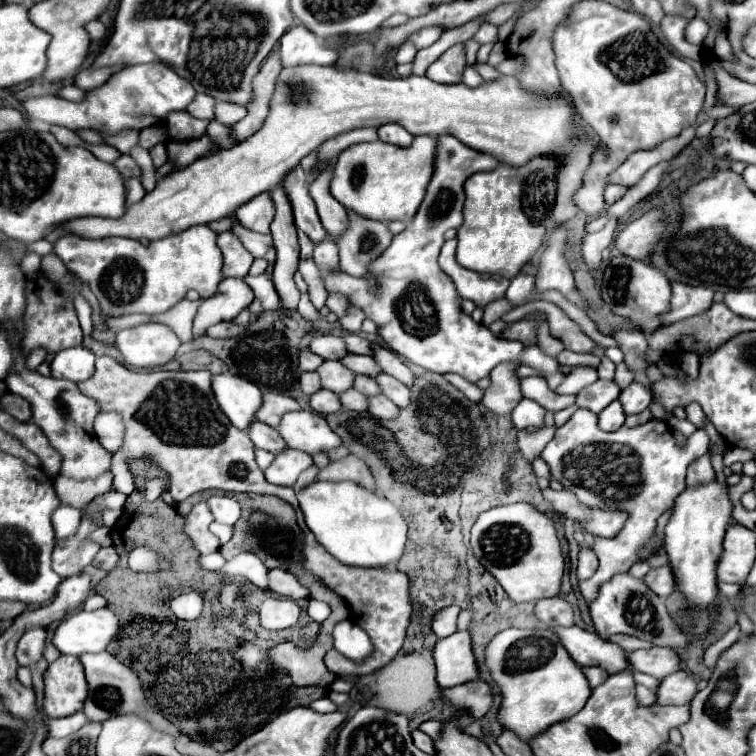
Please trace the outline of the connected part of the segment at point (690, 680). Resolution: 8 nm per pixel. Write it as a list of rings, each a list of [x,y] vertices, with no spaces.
[[[679,671],[661,681],[657,689],[657,703],[659,705],[687,705],[695,695],[697,695],[697,679],[687,671]]]

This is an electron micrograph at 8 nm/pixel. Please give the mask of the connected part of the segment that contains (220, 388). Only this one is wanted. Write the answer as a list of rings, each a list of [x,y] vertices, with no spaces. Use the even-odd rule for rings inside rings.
[[[219,373],[211,379],[211,389],[223,413],[237,429],[247,429],[259,409],[261,391],[251,383],[231,373]]]

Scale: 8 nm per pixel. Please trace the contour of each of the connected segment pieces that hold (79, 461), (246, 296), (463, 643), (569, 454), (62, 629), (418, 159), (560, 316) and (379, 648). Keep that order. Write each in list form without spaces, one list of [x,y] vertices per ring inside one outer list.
[[[19,359],[15,363],[5,383],[11,393],[17,393],[29,401],[33,413],[31,421],[43,429],[51,447],[55,447],[61,453],[63,461],[59,475],[83,481],[83,479],[95,479],[111,469],[111,453],[103,449],[93,431],[93,419],[101,413],[101,407],[95,399],[83,395],[77,383],[43,377],[37,371],[29,371],[25,367],[25,359]]]
[[[223,279],[215,295],[203,299],[199,305],[193,321],[193,337],[203,337],[215,323],[235,319],[251,301],[253,291],[243,279]]]
[[[457,631],[435,645],[437,681],[441,687],[455,687],[479,677],[477,659],[469,631]]]
[[[577,409],[573,417],[557,429],[541,453],[551,469],[551,477],[575,493],[585,507],[629,513],[621,533],[615,537],[595,537],[593,549],[599,557],[599,569],[593,577],[579,583],[587,603],[595,599],[597,587],[603,581],[609,581],[615,573],[629,571],[641,561],[641,551],[655,537],[657,519],[671,509],[675,497],[685,489],[689,463],[707,451],[709,435],[705,429],[697,429],[685,447],[677,447],[671,429],[663,421],[651,419],[633,429],[621,427],[617,433],[607,433],[597,425],[597,415],[589,409]]]
[[[111,609],[99,611],[79,611],[65,617],[55,635],[53,645],[67,655],[83,655],[83,653],[101,653],[107,645],[117,637],[121,623]]]
[[[417,135],[409,147],[383,141],[357,143],[339,153],[333,165],[331,195],[347,209],[377,221],[411,221],[433,177],[437,137]]]
[[[531,301],[525,305],[515,307],[513,311],[505,313],[501,319],[505,323],[513,323],[521,317],[525,317],[531,311],[545,311],[547,319],[549,319],[549,327],[551,327],[551,335],[559,341],[563,341],[565,349],[575,353],[586,353],[589,349],[593,349],[593,341],[579,329],[579,325],[575,321],[571,321],[557,305],[549,303],[549,301]]]
[[[303,527],[305,533],[305,567],[319,577],[327,587],[331,587],[337,595],[341,595],[347,605],[353,609],[353,621],[371,637],[375,651],[379,655],[379,661],[367,661],[367,663],[355,663],[346,657],[340,657],[340,653],[329,650],[325,657],[326,667],[337,676],[362,676],[375,673],[377,669],[385,667],[387,661],[395,659],[399,649],[403,647],[403,639],[411,621],[411,597],[409,597],[409,577],[407,573],[399,569],[389,567],[349,567],[341,561],[337,561],[323,545],[315,541],[315,535]]]

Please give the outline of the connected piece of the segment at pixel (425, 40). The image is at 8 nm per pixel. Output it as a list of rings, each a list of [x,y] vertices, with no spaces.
[[[427,27],[427,29],[415,31],[407,41],[415,43],[417,49],[423,49],[423,47],[433,45],[433,41],[437,41],[437,39],[439,39],[439,33],[443,33],[443,31],[445,31],[443,27]]]

